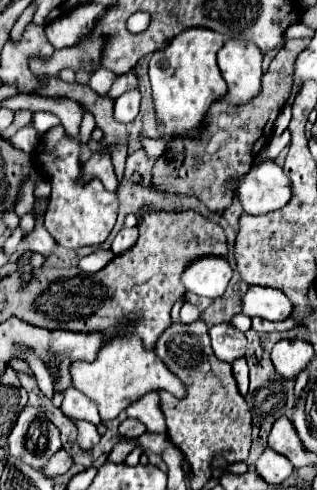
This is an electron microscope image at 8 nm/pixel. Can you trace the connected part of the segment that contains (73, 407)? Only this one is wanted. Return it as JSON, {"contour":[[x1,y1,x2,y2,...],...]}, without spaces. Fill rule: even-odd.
{"contour":[[73,385,67,387,65,391,61,391,61,395,63,395,61,411,67,417,71,417,71,419,85,419,85,421,91,421,95,425,101,423,97,407,81,391,77,391]]}

